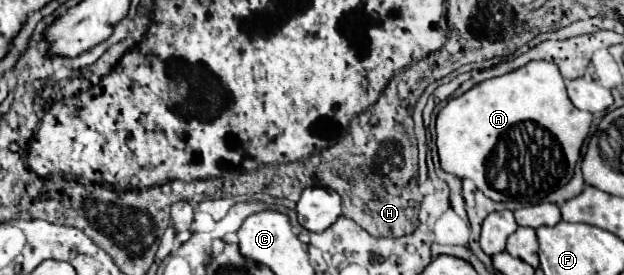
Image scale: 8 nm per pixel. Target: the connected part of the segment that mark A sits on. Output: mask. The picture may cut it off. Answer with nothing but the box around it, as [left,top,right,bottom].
[436,61,592,205]

